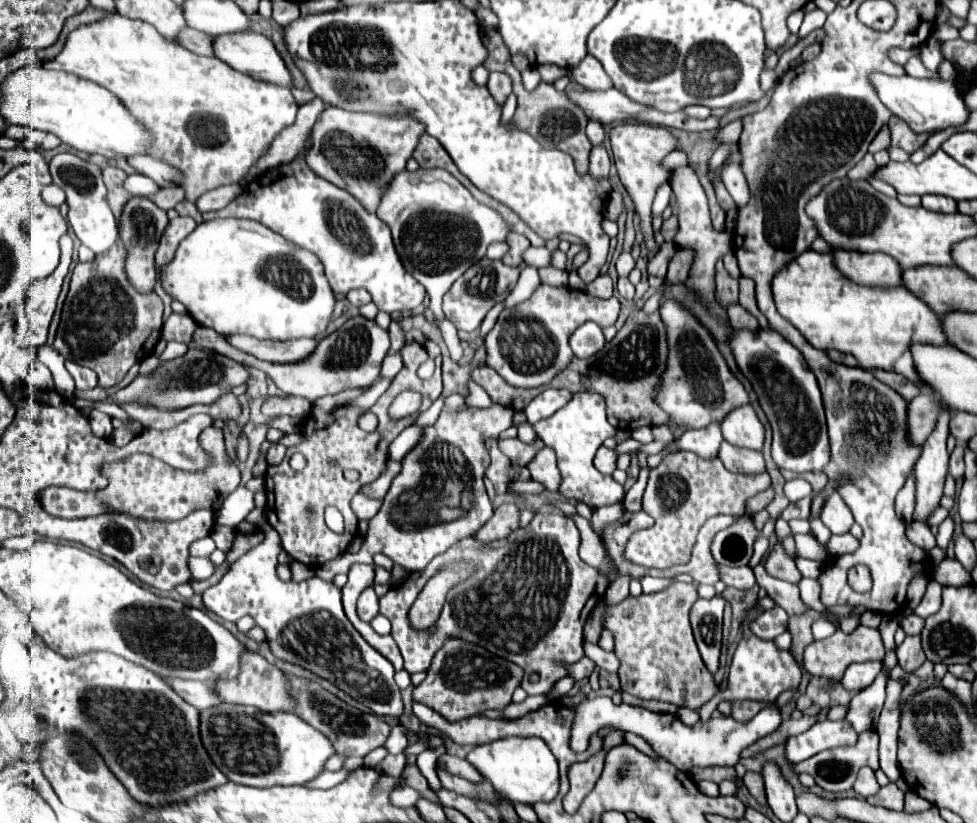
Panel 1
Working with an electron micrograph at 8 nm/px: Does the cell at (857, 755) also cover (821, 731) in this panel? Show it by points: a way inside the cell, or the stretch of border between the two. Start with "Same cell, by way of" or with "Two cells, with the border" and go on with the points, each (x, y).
Two cells, with the border (795, 765), (824, 750), (855, 746), (859, 735)

